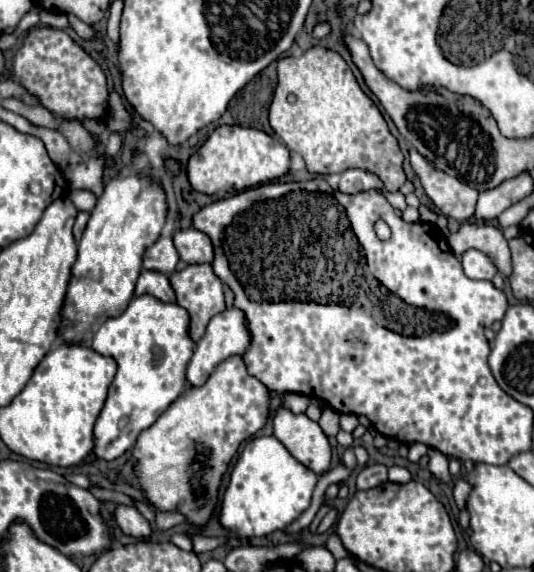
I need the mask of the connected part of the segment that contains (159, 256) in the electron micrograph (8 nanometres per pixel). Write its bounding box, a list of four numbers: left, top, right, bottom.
[143,237,179,275]

